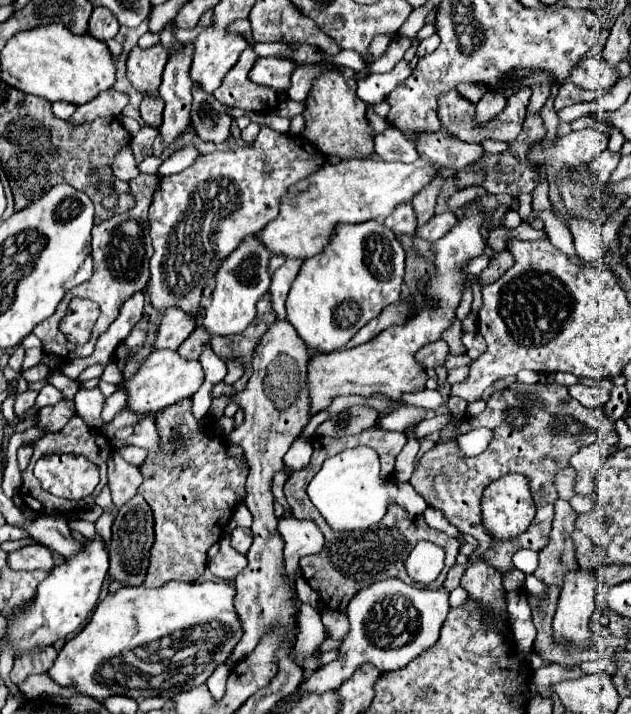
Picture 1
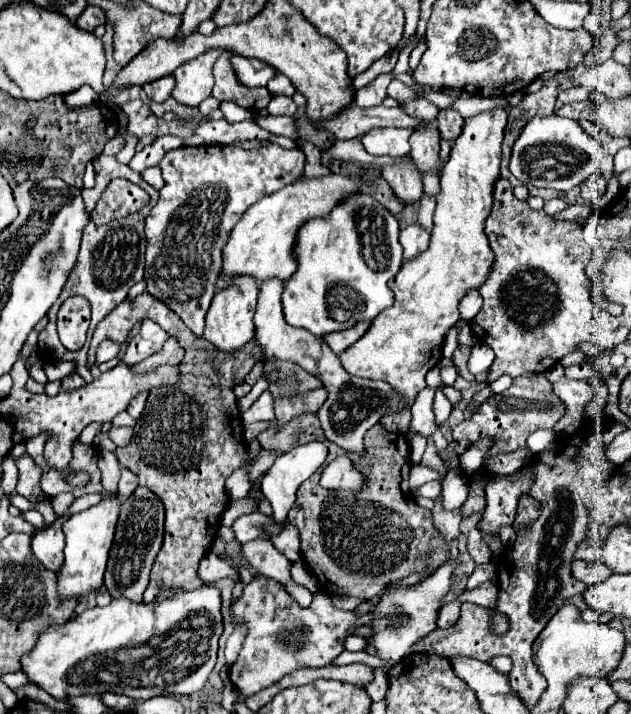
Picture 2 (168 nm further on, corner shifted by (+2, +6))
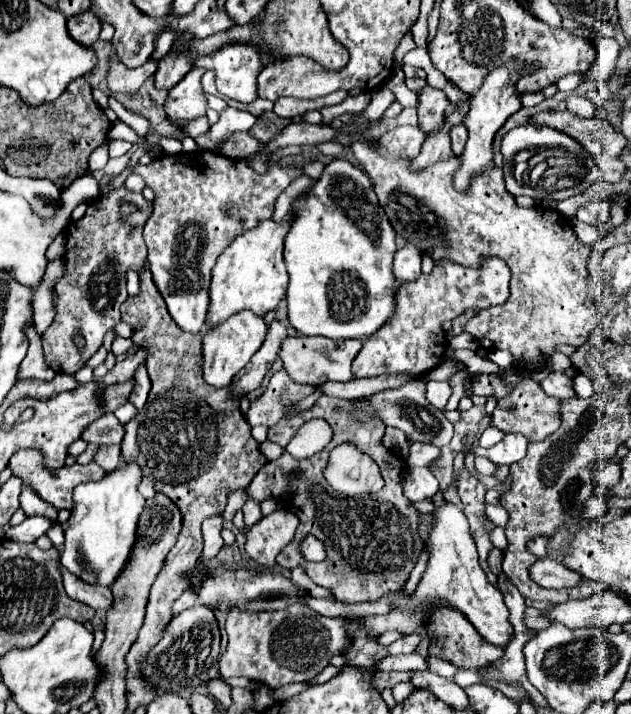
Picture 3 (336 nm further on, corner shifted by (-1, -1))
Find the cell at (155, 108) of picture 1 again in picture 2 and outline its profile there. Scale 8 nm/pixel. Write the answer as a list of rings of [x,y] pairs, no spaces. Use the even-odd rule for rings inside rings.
[[[167,75],[167,77],[155,79],[155,81],[149,81],[147,85],[143,85],[145,93],[147,93],[153,101],[157,101],[157,103],[165,101],[165,99],[171,95],[173,87],[175,87],[175,77],[173,77],[173,75]]]

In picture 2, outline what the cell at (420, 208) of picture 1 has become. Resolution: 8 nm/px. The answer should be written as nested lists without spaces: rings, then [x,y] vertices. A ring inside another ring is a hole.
[[[425,121],[423,125],[419,125],[411,139],[411,157],[415,159],[415,163],[425,171],[425,173],[435,173],[437,165],[439,165],[439,143],[441,143],[441,135],[439,129],[435,127],[433,121]]]

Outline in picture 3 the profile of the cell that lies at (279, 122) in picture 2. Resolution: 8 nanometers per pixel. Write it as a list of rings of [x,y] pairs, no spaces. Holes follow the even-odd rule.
[[[226,108],[224,112],[220,112],[220,120],[210,126],[210,130],[206,134],[200,134],[196,140],[200,150],[214,150],[214,146],[228,134],[234,130],[250,130],[256,124],[256,118],[244,110],[236,110],[236,108]]]

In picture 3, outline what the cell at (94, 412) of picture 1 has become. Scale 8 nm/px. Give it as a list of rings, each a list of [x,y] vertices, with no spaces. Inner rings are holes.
[[[124,184],[108,192],[108,196],[96,198],[88,204],[86,214],[80,220],[72,220],[66,230],[64,274],[56,282],[58,306],[52,326],[42,334],[42,348],[46,364],[62,374],[78,372],[84,362],[102,346],[104,334],[120,322],[120,306],[128,298],[126,274],[128,270],[140,270],[146,264],[146,244],[142,240],[142,226],[154,210],[152,200],[146,200],[140,192],[128,190]],[[120,200],[132,200],[138,212],[130,220],[114,220],[114,208]],[[74,330],[82,330],[86,336],[86,348],[74,356]]]

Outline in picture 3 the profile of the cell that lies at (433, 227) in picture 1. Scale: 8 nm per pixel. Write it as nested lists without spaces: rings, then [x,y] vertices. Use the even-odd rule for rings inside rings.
[[[406,244],[394,256],[394,274],[400,284],[416,280],[422,274],[420,266],[422,266],[422,254],[418,252],[418,248],[414,248],[414,244]]]

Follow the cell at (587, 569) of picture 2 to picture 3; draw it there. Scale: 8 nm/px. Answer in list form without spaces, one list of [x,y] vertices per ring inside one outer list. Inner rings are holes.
[[[540,558],[530,568],[530,578],[544,588],[572,588],[582,582],[582,576],[578,576],[578,572],[550,558]]]

